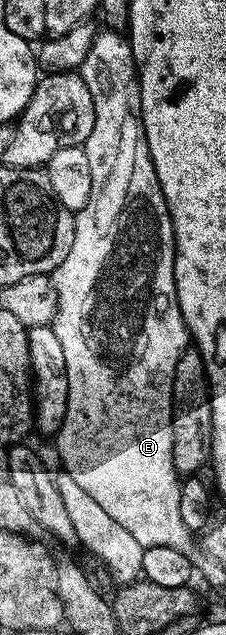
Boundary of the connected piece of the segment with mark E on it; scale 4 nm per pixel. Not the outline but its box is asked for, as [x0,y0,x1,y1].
[53,28,188,551]

